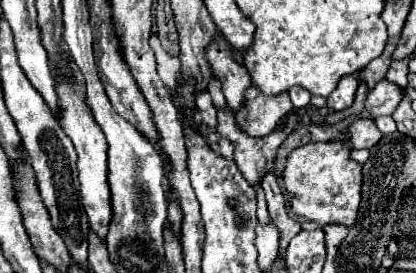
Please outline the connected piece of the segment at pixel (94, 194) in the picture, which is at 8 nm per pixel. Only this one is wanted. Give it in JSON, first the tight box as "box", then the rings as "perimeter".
{"box":[58,62,114,240],"perimeter":[[[72,62],[74,68],[74,84],[58,84],[58,98],[60,98],[60,126],[64,132],[70,136],[74,142],[74,148],[78,152],[78,178],[80,178],[80,192],[82,192],[82,204],[90,220],[90,230],[98,234],[102,240],[110,228],[110,220],[114,220],[114,210],[110,208],[110,188],[106,184],[106,138],[102,136],[102,130],[92,118],[90,108],[86,106],[86,88],[84,88],[84,78],[78,72],[76,64]]]}

